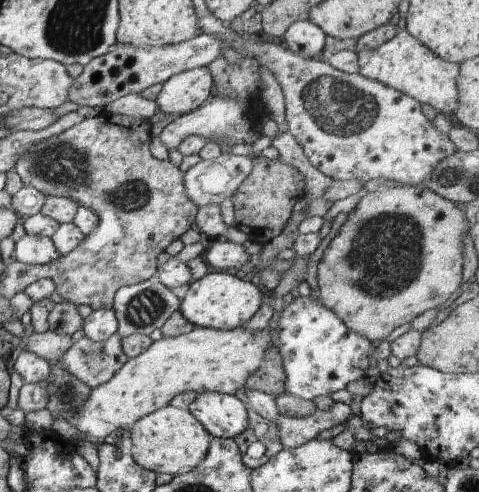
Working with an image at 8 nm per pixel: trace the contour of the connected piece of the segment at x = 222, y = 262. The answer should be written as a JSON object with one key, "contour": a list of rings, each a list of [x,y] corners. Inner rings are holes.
{"contour":[[[225,238],[215,241],[208,248],[205,257],[208,264],[218,271],[232,270],[250,260],[250,255],[242,245],[232,243]]]}

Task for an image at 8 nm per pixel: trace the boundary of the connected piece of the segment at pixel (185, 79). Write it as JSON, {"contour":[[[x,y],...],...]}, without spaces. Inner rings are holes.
{"contour":[[[198,67],[174,74],[166,82],[161,83],[160,87],[161,90],[155,99],[159,110],[166,114],[183,115],[200,108],[212,98],[210,94],[212,94],[214,82],[212,82],[212,76],[206,67]]]}

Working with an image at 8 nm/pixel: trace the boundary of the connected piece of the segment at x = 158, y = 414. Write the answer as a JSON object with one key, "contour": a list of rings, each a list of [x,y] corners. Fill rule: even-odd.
{"contour":[[[170,403],[137,420],[126,434],[132,440],[132,458],[144,470],[178,476],[194,470],[208,454],[213,436],[192,416]]]}

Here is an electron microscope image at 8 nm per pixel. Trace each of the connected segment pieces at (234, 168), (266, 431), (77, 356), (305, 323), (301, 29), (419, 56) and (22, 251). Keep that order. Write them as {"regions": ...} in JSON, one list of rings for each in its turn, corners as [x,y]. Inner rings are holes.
{"regions":[[[[224,152],[218,158],[201,160],[184,172],[184,192],[199,207],[220,206],[252,172],[252,160],[252,156]]],[[[238,390],[234,395],[248,410],[248,426],[235,438],[241,459],[250,469],[260,468],[283,449],[278,424],[262,418],[247,405],[247,390]]],[[[116,332],[108,340],[94,342],[84,335],[60,358],[60,364],[92,389],[106,384],[129,359],[122,350],[121,337]]],[[[299,296],[288,306],[283,306],[278,323],[274,326],[274,346],[280,352],[280,358],[286,372],[286,390],[301,399],[314,401],[320,396],[329,397],[332,392],[345,389],[350,382],[360,380],[366,376],[370,366],[370,358],[376,356],[372,342],[357,332],[350,330],[332,310],[322,306],[318,299]]],[[[310,20],[296,21],[284,33],[283,45],[302,57],[312,59],[324,50],[326,34]]],[[[407,30],[396,33],[386,44],[374,50],[356,51],[359,73],[370,80],[375,80],[395,88],[422,104],[432,106],[437,112],[448,116],[458,108],[458,74],[460,63],[448,63],[425,47],[417,38],[410,36]]],[[[28,234],[16,242],[14,258],[25,265],[48,266],[62,254],[56,250],[51,238]]]]}

